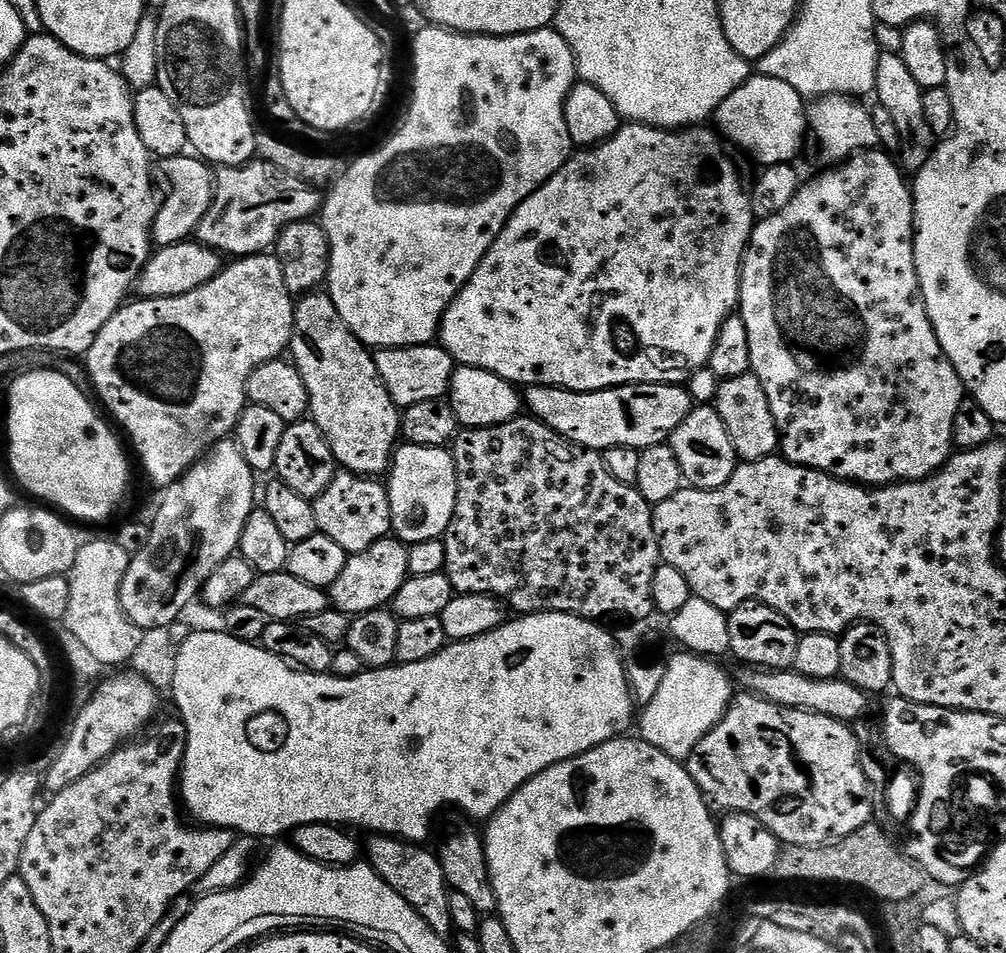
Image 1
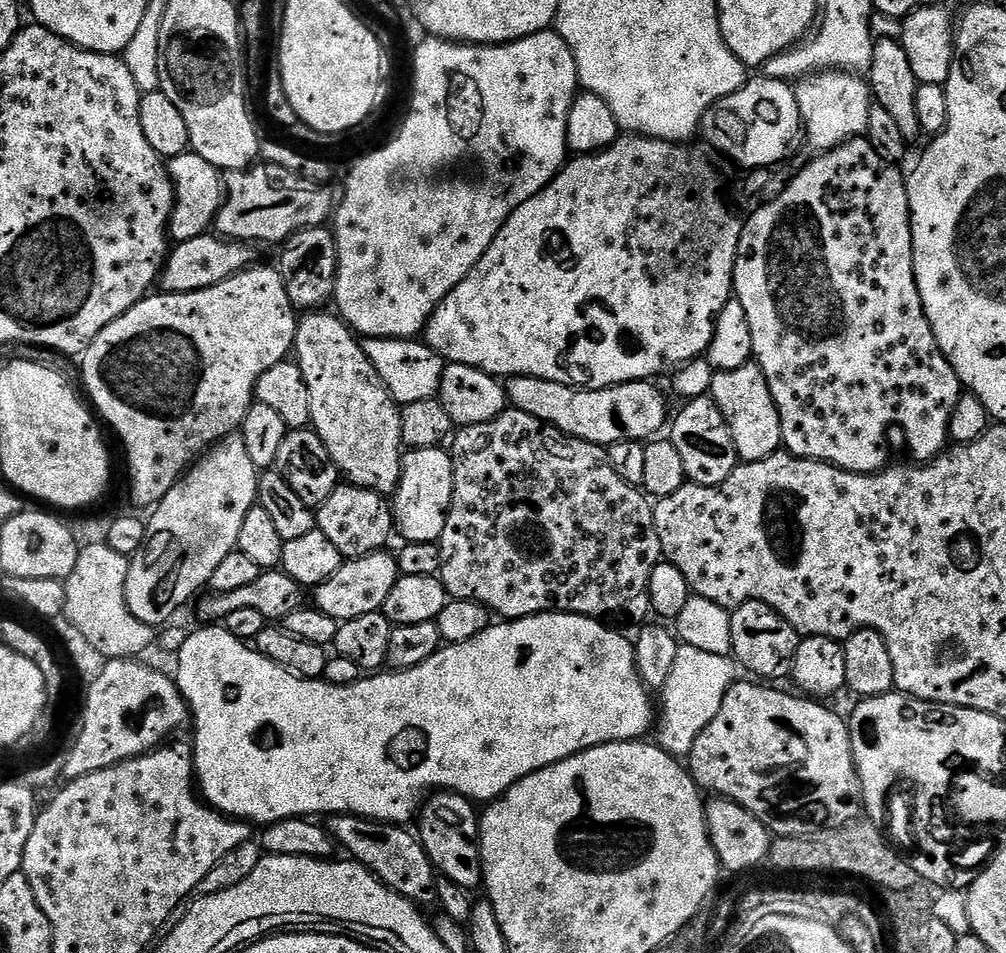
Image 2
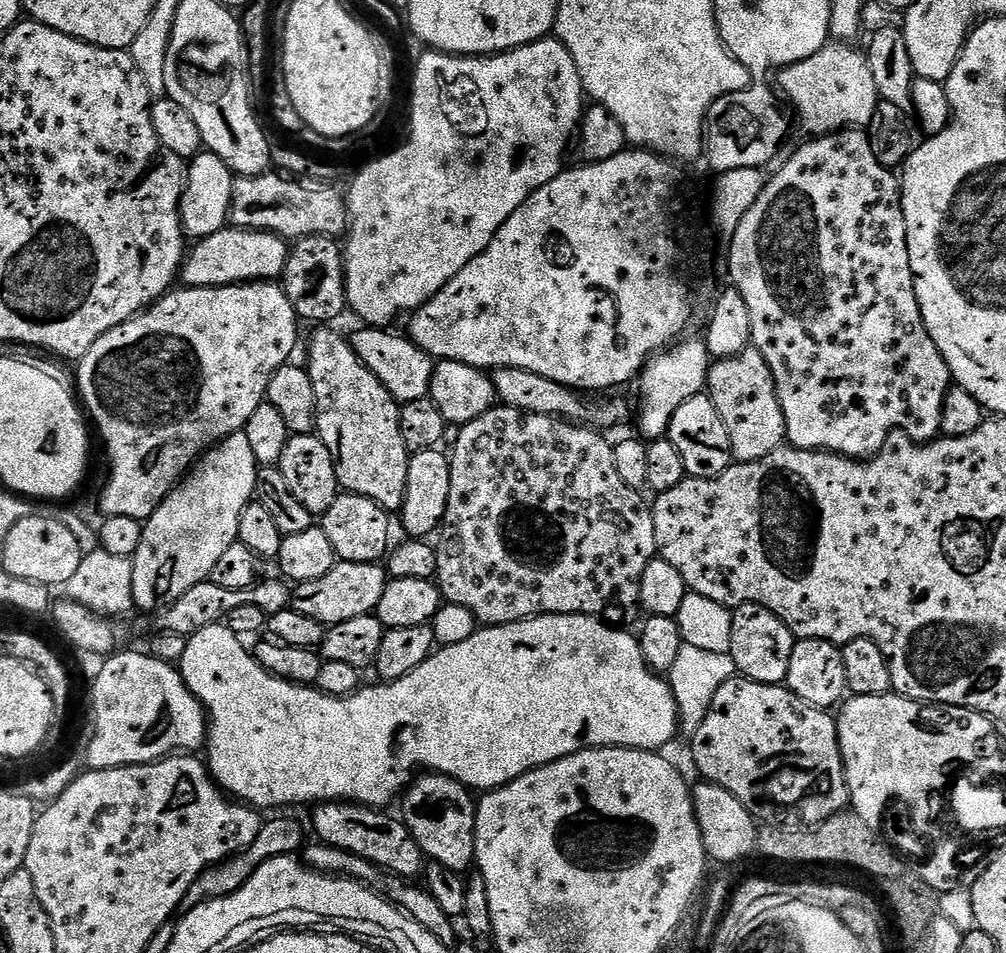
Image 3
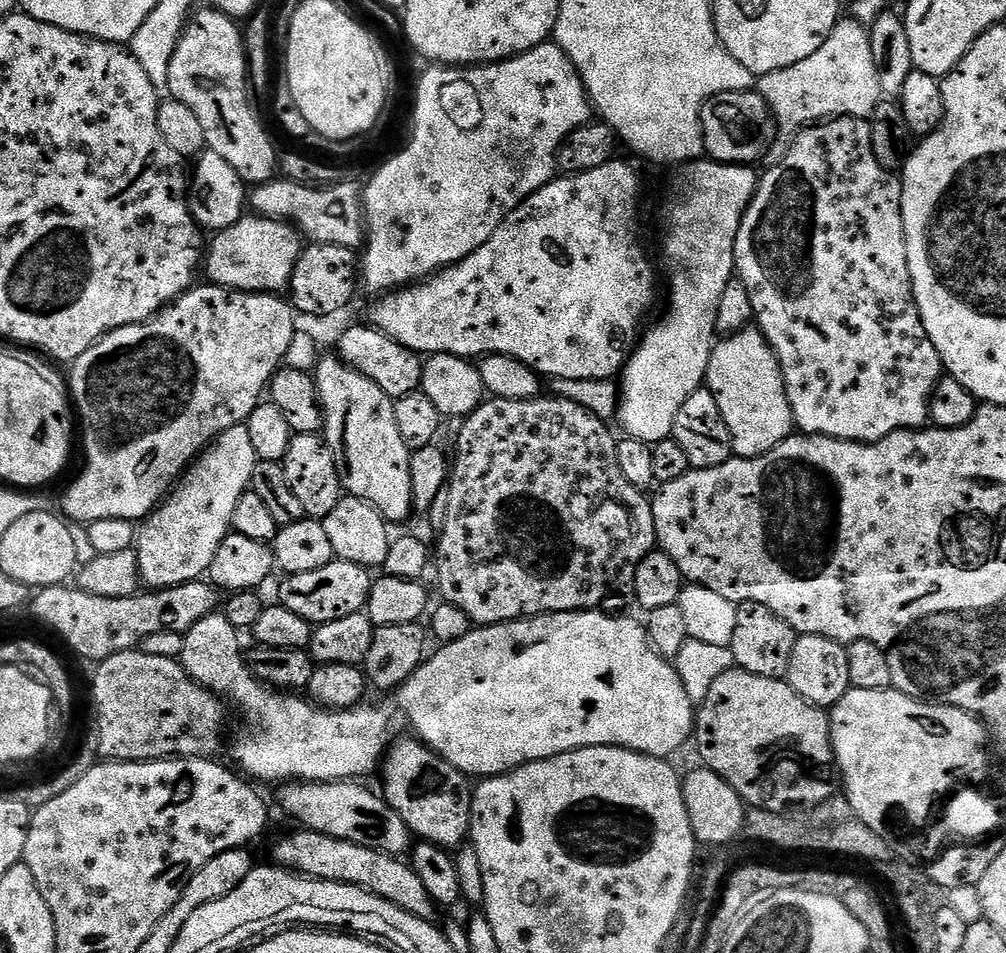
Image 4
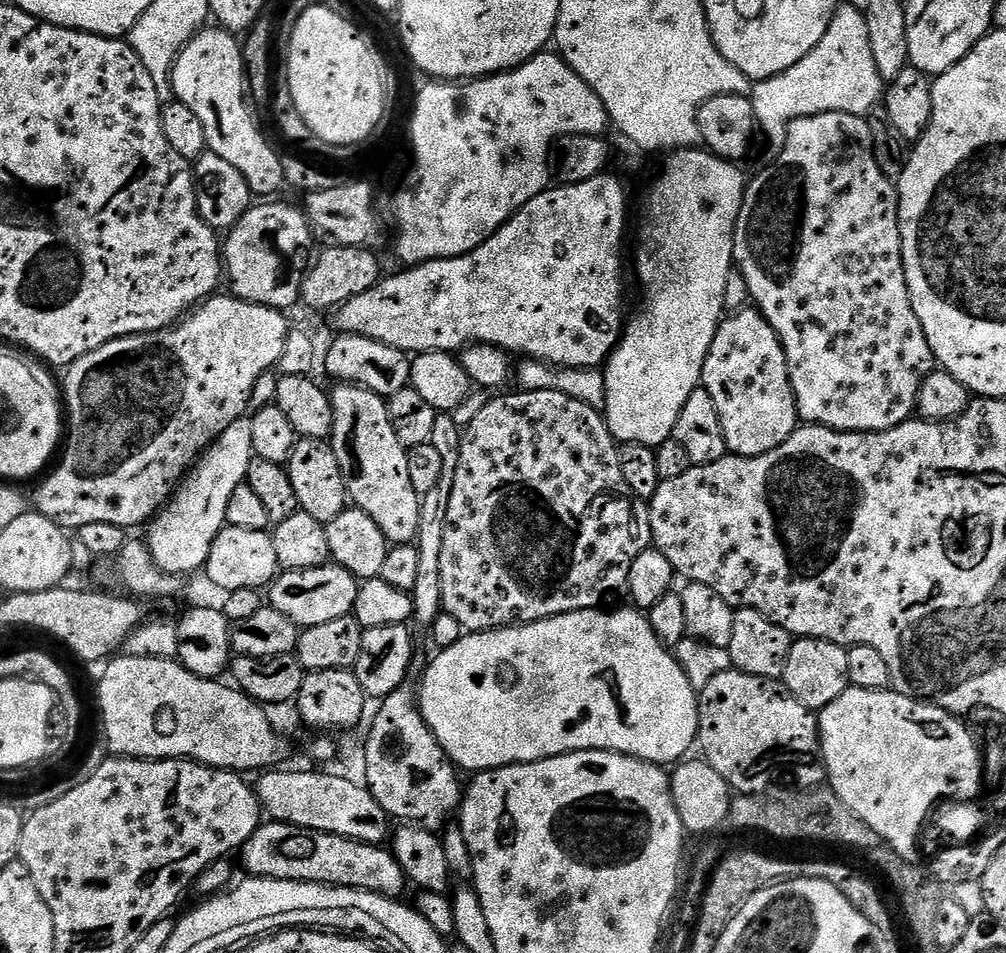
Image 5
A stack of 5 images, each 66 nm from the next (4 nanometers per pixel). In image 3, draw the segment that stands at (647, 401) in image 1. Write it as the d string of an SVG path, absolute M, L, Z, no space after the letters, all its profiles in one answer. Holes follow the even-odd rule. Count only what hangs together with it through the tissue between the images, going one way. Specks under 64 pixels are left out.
M498 368L491 373L491 377L497 401L506 408L517 408L530 414L558 416L562 420L571 420L597 430L616 428L619 424L624 424L628 420L628 404L626 401L604 400L608 398L588 399L579 391L562 386L558 382L550 382L550 378L542 378L542 374L530 374L530 370Z

